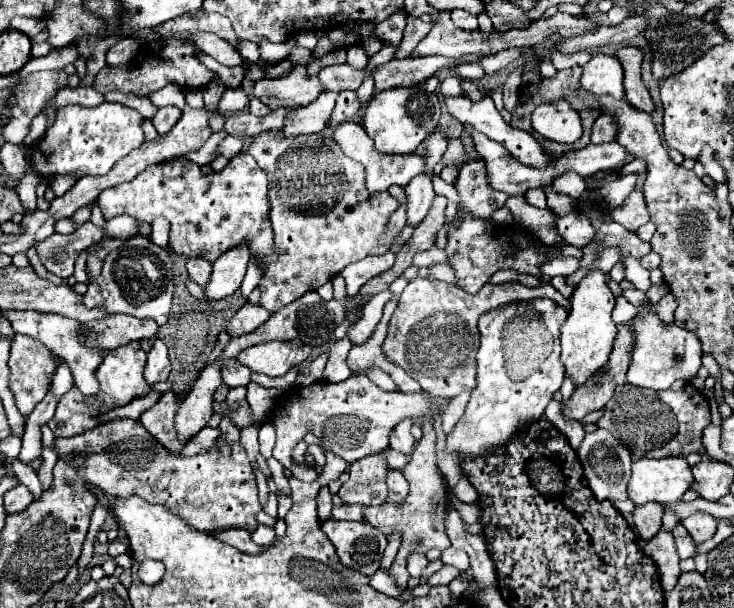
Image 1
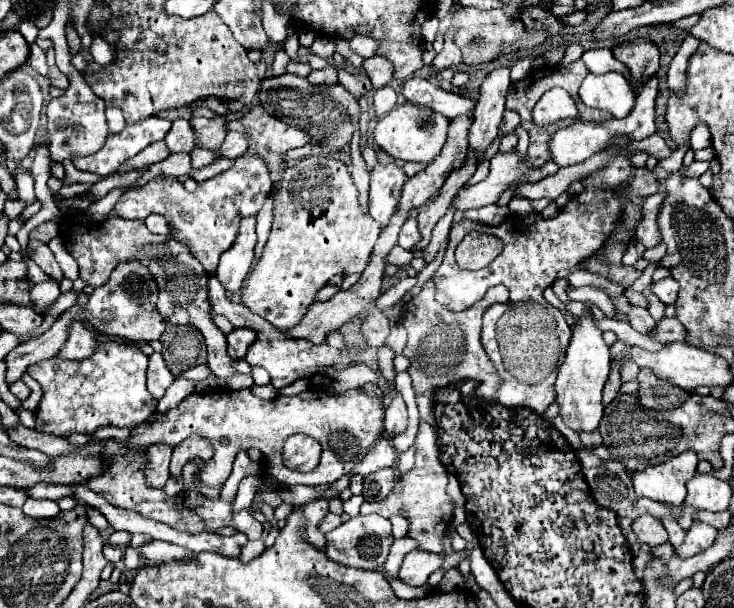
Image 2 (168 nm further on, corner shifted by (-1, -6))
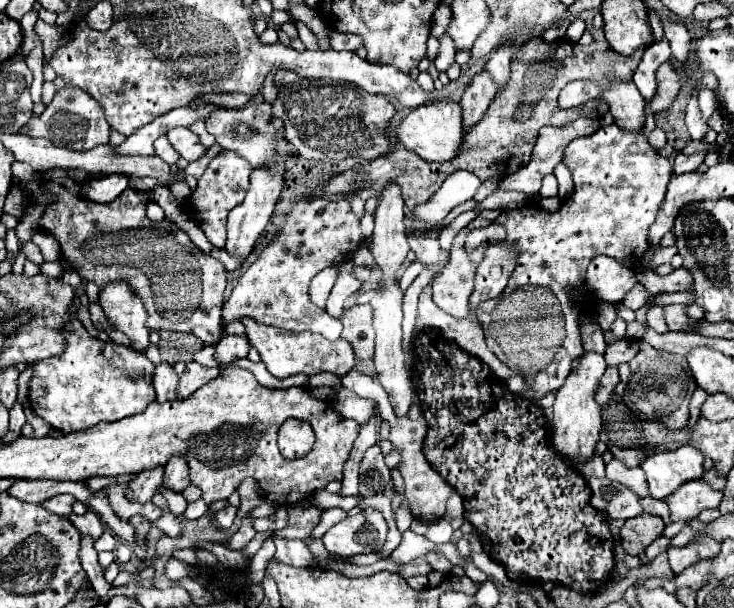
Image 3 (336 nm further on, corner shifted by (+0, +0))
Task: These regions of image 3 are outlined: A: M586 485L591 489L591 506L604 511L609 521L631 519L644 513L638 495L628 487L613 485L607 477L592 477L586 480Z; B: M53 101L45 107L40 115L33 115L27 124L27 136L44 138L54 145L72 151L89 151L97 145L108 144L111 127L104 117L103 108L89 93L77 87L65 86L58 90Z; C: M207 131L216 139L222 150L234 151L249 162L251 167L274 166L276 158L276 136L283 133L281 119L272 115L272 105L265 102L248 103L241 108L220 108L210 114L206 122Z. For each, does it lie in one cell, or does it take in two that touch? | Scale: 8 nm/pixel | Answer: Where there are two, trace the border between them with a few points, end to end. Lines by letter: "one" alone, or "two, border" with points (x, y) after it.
A: one
B: one
C: one

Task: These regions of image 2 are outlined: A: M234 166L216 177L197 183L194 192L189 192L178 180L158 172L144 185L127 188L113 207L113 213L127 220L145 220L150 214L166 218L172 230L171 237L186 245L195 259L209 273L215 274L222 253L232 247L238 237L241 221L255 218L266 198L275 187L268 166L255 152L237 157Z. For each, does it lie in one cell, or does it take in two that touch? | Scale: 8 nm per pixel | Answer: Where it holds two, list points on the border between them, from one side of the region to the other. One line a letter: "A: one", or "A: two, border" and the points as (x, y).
A: one

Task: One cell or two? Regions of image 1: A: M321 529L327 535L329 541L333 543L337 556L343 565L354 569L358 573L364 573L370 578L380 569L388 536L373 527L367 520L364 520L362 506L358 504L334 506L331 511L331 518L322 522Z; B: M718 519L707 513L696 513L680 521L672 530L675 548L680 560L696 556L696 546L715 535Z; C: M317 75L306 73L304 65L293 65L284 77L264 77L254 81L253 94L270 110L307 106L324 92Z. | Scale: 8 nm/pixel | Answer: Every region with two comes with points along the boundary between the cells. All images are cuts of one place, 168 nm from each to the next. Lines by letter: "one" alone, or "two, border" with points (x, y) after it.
A: two, border (331, 518), (347, 519), (363, 520)
B: two, border (680, 521), (680, 524), (696, 545)
C: one

